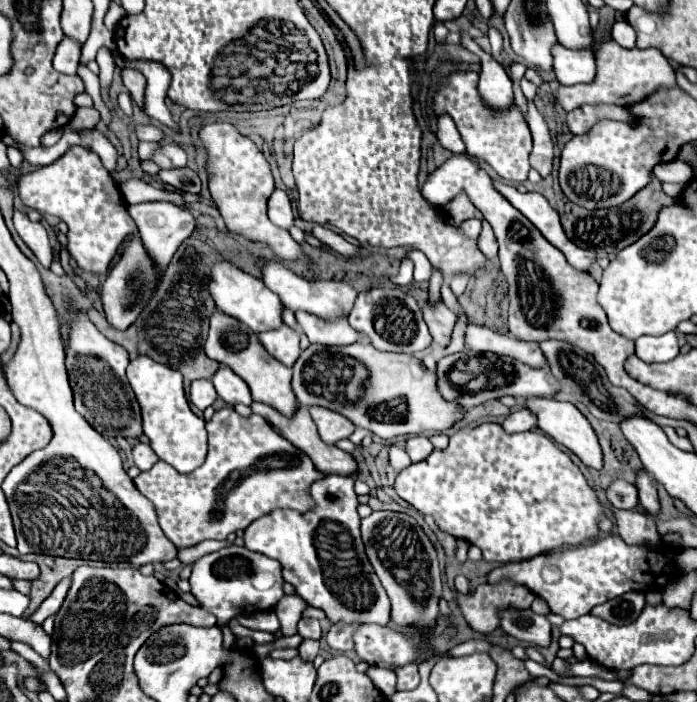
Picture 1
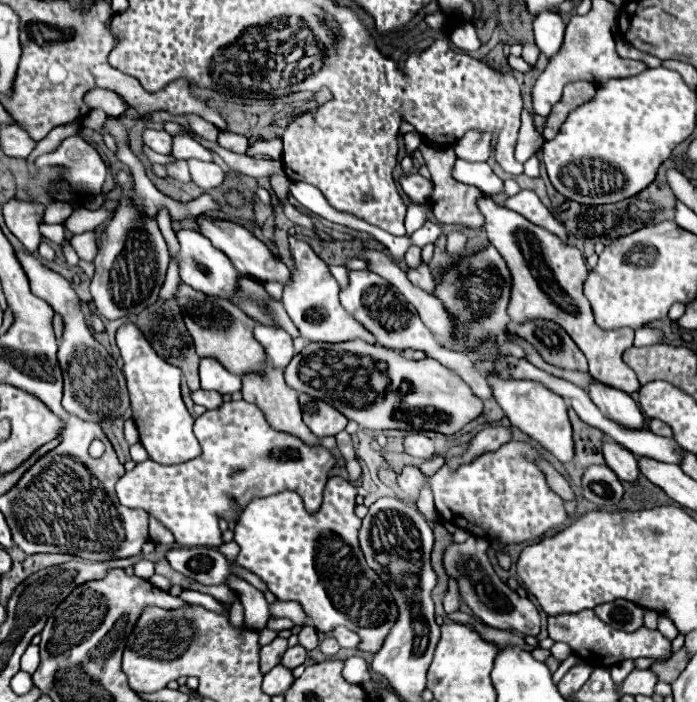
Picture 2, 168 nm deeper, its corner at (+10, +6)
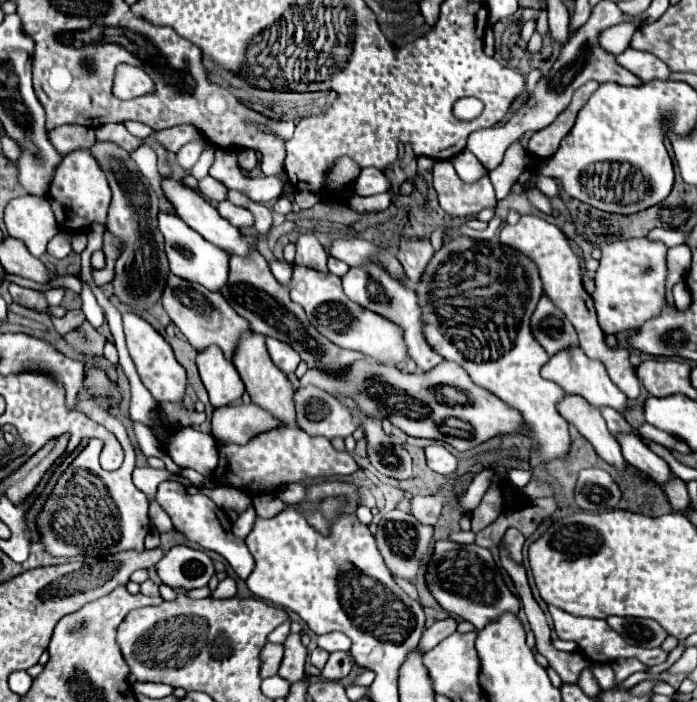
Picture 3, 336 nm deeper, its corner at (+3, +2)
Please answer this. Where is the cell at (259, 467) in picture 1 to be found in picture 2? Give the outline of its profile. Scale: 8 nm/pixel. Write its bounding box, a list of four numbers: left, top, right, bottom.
[116,401,336,547]

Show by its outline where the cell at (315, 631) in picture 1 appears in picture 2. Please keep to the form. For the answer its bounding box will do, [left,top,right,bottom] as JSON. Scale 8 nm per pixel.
[298,627,318,651]

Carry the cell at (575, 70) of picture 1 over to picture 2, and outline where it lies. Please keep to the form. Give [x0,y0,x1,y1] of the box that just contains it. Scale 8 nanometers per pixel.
[534,11,564,57]

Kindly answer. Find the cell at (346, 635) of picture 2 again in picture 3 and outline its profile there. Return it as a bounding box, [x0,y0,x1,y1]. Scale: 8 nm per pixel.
[317,633,351,653]

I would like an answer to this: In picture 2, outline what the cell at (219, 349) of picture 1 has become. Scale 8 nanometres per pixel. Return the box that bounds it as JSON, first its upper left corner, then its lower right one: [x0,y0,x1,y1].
[176,283,268,375]

